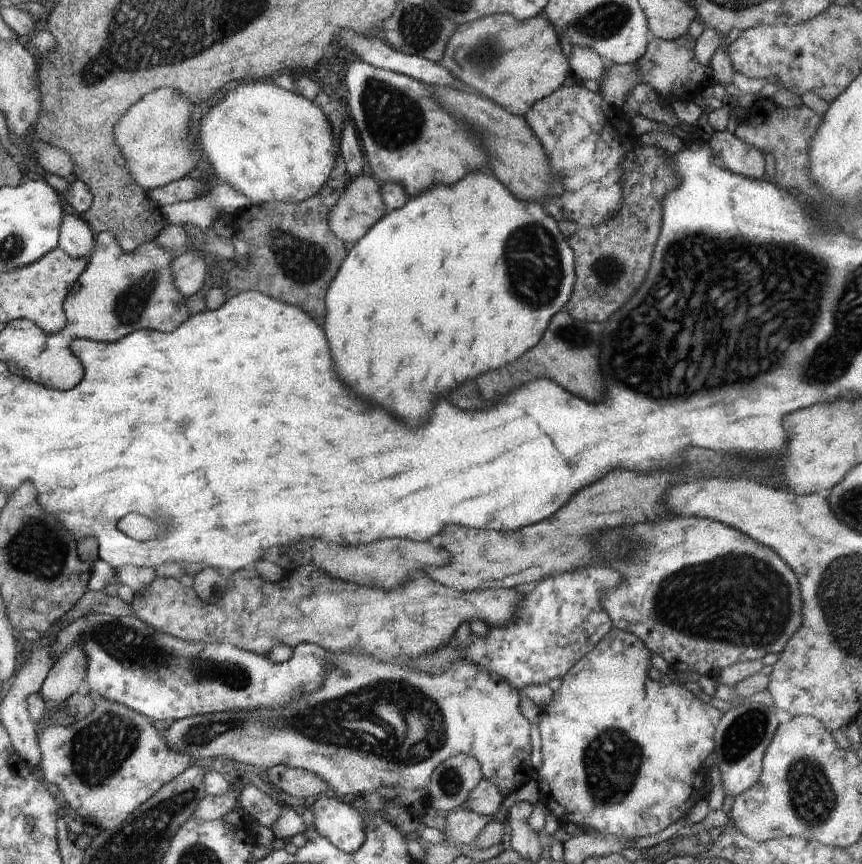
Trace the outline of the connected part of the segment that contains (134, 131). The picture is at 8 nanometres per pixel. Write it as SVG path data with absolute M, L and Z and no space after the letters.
M162 88L133 104L114 127L115 141L127 167L146 191L188 177L196 168L197 157L188 142L188 120L192 110L194 106L178 90Z

